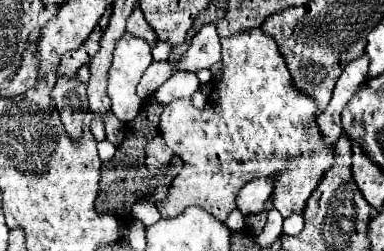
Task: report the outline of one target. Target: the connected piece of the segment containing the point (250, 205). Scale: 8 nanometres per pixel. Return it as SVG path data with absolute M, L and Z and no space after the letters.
M273 179L249 181L237 195L237 209L243 215L265 211L265 203L273 193Z

